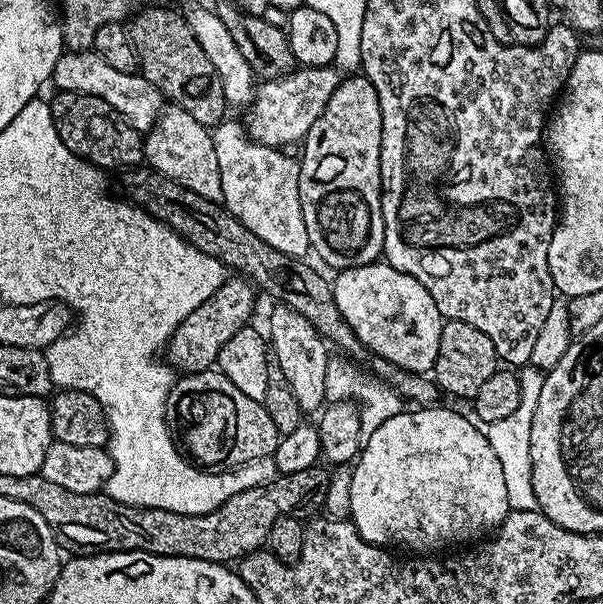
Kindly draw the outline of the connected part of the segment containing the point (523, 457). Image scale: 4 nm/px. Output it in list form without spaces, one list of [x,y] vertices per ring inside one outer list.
[[[535,364],[528,365],[521,374],[523,403],[517,408],[517,412],[512,412],[510,416],[505,416],[505,420],[490,423],[485,430],[493,452],[497,452],[497,460],[501,460],[501,472],[505,472],[505,492],[509,496],[509,504],[512,510],[536,509],[535,493],[533,492],[533,464],[531,463],[531,429],[533,428],[533,412],[537,408],[537,396],[541,396],[541,384],[544,377],[545,374],[542,369],[539,371]]]

